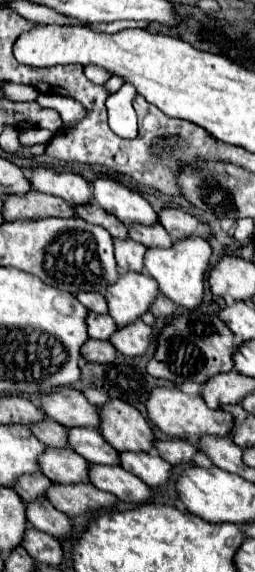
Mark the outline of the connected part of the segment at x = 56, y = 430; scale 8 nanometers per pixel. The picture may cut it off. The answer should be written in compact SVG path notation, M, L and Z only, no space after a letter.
M42 419L42 421L28 425L28 429L46 447L66 447L66 429L64 429L64 425L60 425L56 421Z

